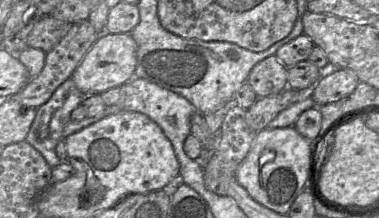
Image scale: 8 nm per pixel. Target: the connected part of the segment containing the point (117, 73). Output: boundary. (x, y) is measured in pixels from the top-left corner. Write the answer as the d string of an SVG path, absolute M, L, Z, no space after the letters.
M103 32L86 53L71 78L84 95L100 95L102 92L120 87L134 78L136 64L137 45L130 33Z

